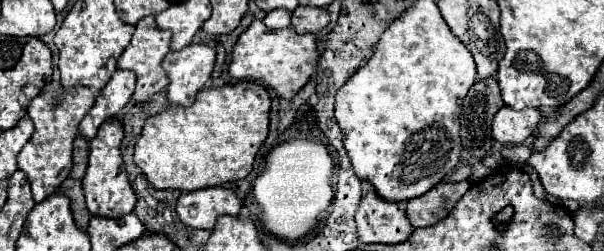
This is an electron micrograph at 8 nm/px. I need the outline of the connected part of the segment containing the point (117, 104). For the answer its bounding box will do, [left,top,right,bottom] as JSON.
[80,70,136,140]

